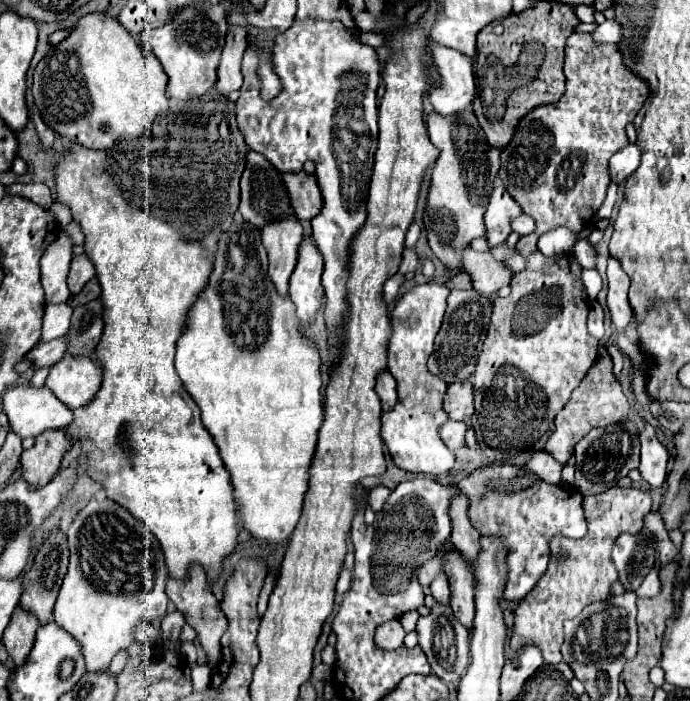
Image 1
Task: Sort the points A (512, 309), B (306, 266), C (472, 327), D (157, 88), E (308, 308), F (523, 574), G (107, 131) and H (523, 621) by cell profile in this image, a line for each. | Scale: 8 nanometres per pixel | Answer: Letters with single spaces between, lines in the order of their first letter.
A
B E
C
D G
F
H

